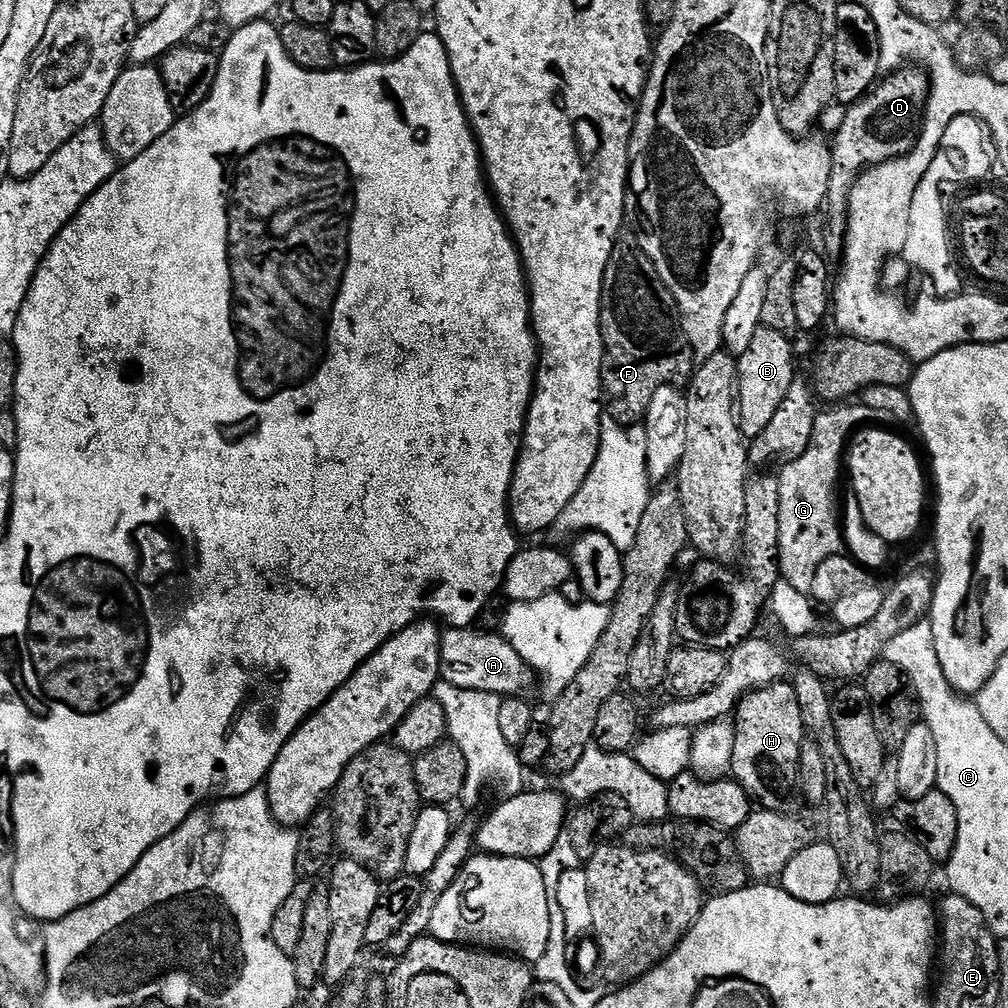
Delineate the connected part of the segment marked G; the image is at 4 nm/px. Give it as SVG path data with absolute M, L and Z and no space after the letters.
M859 402L829 408L832 408L829 412L821 411L817 415L806 452L797 461L783 465L778 472L780 574L795 590L807 594L810 593L815 571L822 562L845 551L842 516L838 511L842 500L839 495L836 497L840 488L840 472L842 476L846 449L854 433L861 426L875 425L878 420L874 410L866 410Z

